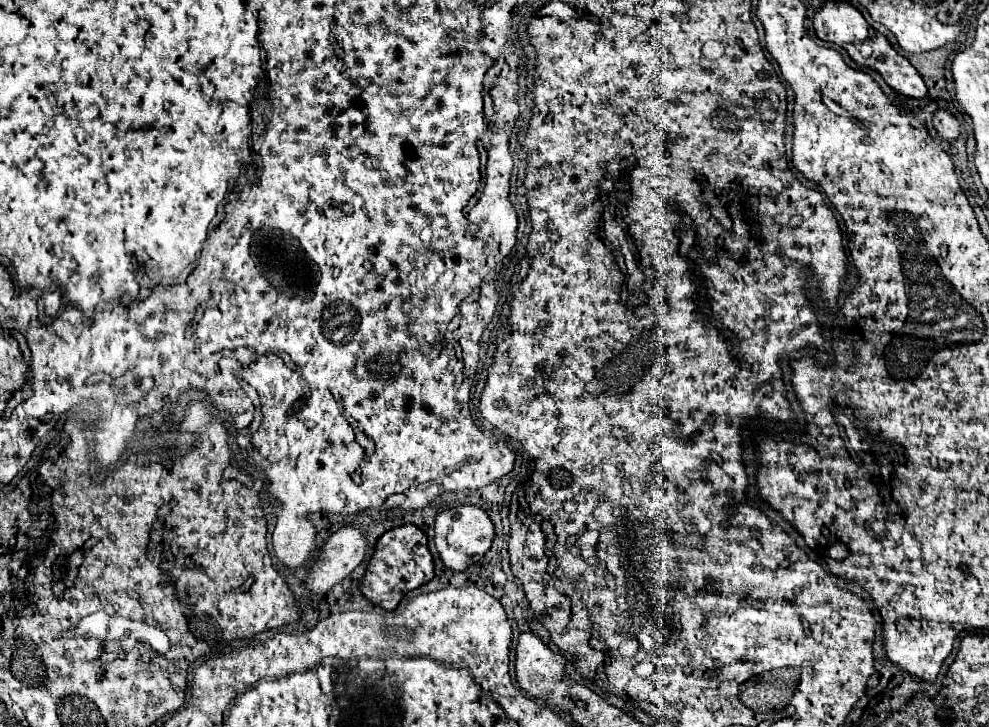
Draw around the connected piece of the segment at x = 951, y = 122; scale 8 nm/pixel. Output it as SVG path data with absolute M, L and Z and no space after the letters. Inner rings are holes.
M939 110L935 112L933 116L933 124L937 128L937 134L943 138L943 140L955 140L959 136L959 122L955 116L951 116L949 112L945 110Z

